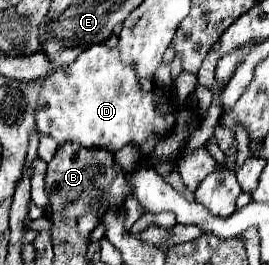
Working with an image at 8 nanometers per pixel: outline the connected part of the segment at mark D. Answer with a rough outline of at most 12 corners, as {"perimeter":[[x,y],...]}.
{"perimeter":[[117,47],[41,85],[41,135],[175,161],[189,111],[163,115]]}

